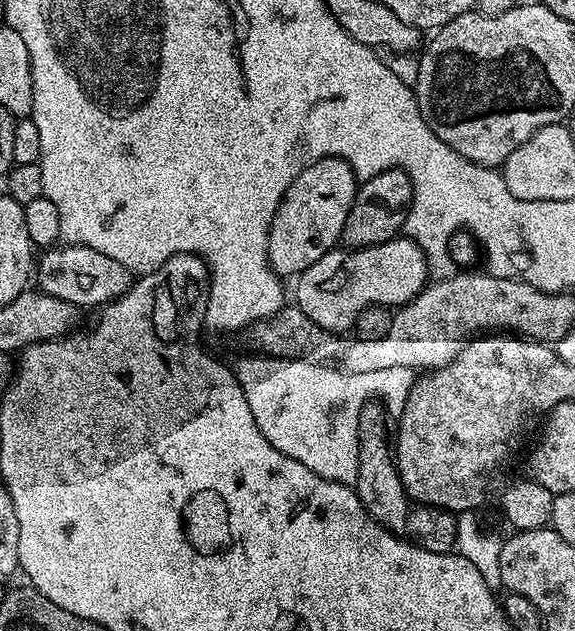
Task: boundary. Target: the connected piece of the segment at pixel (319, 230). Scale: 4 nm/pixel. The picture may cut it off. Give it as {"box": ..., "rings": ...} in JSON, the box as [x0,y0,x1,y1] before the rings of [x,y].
{"box":[268,157,360,279],"rings":[[[321,157],[320,160],[313,161],[302,169],[300,175],[296,175],[296,179],[282,196],[280,207],[276,207],[276,215],[268,231],[268,259],[275,273],[286,279],[300,275],[308,267],[312,267],[316,259],[320,259],[341,242],[344,219],[348,219],[348,211],[352,211],[352,203],[358,194],[359,184],[360,178],[352,171],[350,164],[339,157]]]}

